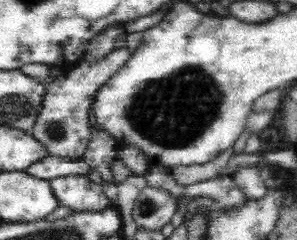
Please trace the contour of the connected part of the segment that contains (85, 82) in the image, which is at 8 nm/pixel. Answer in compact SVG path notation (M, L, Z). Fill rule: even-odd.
M126 47L114 49L104 59L93 61L92 64L80 59L73 66L65 69L64 79L60 76L49 81L45 86L43 106L30 133L47 148L48 156L65 160L82 159L91 140L92 129L88 122L88 108L95 101L96 91L127 63L132 54Z

